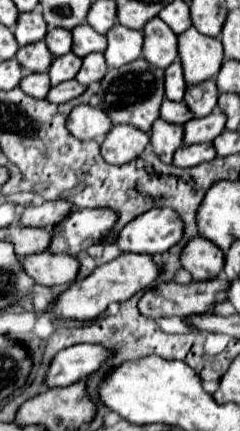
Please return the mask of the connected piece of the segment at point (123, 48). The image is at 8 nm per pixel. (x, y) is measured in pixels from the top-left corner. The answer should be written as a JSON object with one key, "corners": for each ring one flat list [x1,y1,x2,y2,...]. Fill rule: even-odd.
{"corners":[[115,24,105,34,105,38,107,38,107,50,103,52,103,56,107,60,107,66,119,68,141,56,141,46,143,46,141,30,131,30,123,28,121,24]]}

